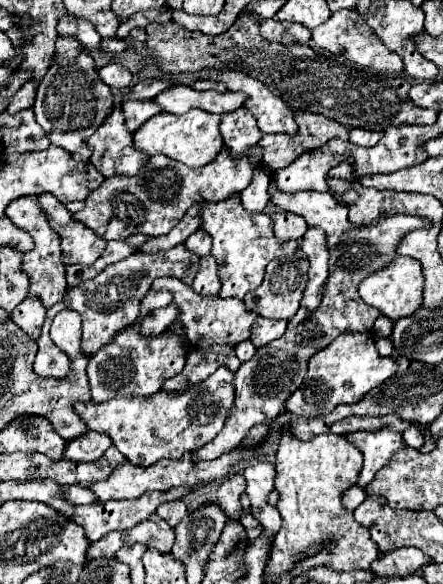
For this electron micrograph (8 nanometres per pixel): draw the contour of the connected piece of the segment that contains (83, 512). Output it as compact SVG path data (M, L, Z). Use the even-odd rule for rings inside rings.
M171 489L171 493L159 493L159 491L147 491L143 493L143 497L137 497L137 499L123 499L123 501L107 501L107 503L101 503L101 505L79 505L79 509L75 509L75 513L71 515L71 519L81 525L87 533L87 539L91 543L99 541L103 535L107 535L109 531L123 531L123 529L131 529L135 527L137 523L149 519L155 509L167 501L175 501L175 499L181 499L185 497L189 491L195 491L195 489Z

